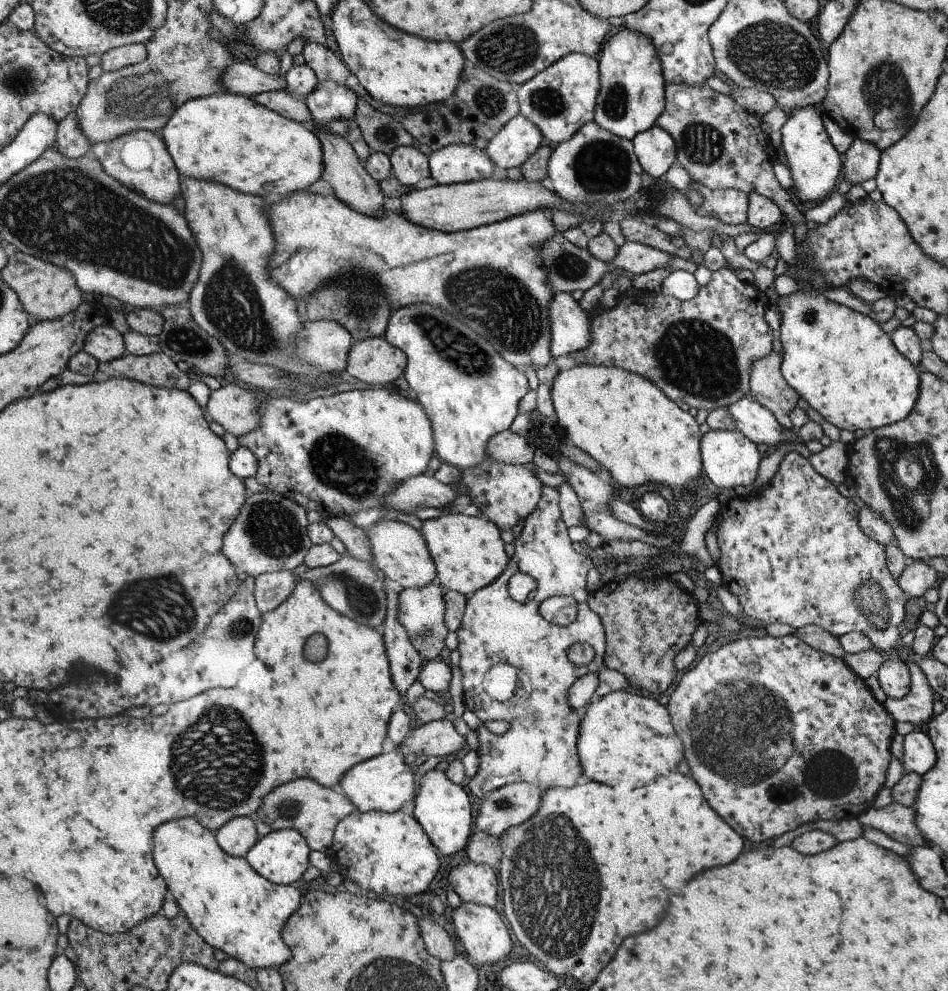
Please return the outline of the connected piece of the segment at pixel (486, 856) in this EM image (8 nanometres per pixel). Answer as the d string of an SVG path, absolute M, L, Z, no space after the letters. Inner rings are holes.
M474 830L464 849L469 860L476 864L489 864L493 869L499 868L503 855L500 839L488 833Z

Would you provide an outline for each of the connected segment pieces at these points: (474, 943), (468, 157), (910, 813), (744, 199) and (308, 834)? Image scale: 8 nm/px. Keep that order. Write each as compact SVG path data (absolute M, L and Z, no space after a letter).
M462 902L449 915L454 923L458 940L466 950L466 958L477 968L484 964L494 964L498 960L506 959L512 948L512 938L506 927L505 920L494 907L476 902Z
M465 144L446 146L429 158L431 177L438 185L487 179L492 176L494 166L485 150Z
M894 800L883 808L867 808L857 819L864 828L878 828L900 844L910 847L926 845L916 826L914 809Z
M691 181L686 192L698 190L704 201L691 207L702 216L716 217L724 224L744 224L747 221L749 196L738 189L711 189L702 183Z
M297 778L285 785L277 786L264 798L261 809L254 814L273 831L294 829L305 835L306 842L314 850L326 852L332 848L333 837L336 836L337 825L356 809L353 802L342 792L325 787L311 778Z

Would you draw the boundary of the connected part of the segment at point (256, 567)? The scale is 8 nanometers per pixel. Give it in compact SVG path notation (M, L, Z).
M274 491L249 493L242 510L233 522L230 530L230 538L226 538L226 554L230 554L230 562L238 573L244 572L248 577L257 578L262 573L273 573L280 571L292 571L296 566L305 562L305 558L313 544L308 533L307 510L293 499L282 496Z

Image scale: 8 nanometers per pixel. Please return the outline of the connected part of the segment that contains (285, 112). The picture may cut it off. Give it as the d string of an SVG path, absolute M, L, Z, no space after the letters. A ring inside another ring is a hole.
M270 91L253 96L253 99L262 106L269 107L270 110L277 111L278 114L289 119L308 125L312 120L308 104L300 99L294 98L286 91Z

